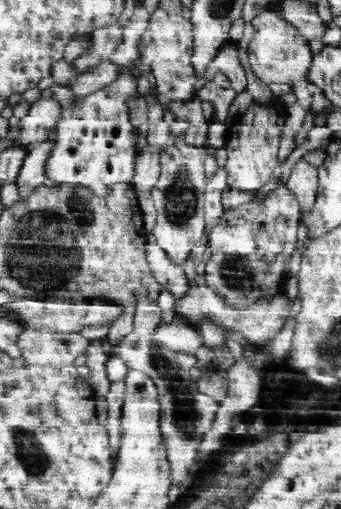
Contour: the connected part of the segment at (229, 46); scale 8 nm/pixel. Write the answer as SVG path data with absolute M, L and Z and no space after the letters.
M229 37L223 45L217 49L214 61L210 61L206 67L205 80L210 81L217 72L224 73L231 81L231 85L239 93L246 89L245 66L241 62L241 45L235 39Z

